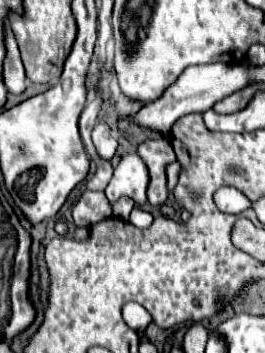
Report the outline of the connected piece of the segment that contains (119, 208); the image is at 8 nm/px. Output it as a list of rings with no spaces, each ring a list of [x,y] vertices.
[[[121,197],[115,205],[111,205],[113,215],[119,217],[119,219],[129,219],[129,213],[131,213],[133,207],[135,207],[135,203],[129,197]]]

